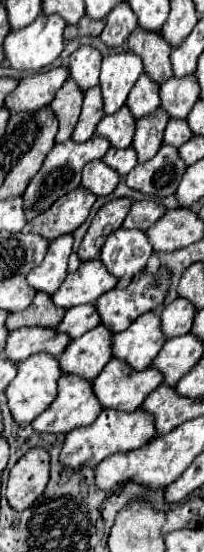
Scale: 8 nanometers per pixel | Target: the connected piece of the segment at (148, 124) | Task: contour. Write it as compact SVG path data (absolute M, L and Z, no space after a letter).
M161 106L155 112L151 112L151 116L143 116L143 120L137 120L137 132L131 146L137 150L139 162L149 160L157 154L157 150L163 144L163 130L167 122L169 116L167 112L163 112Z

